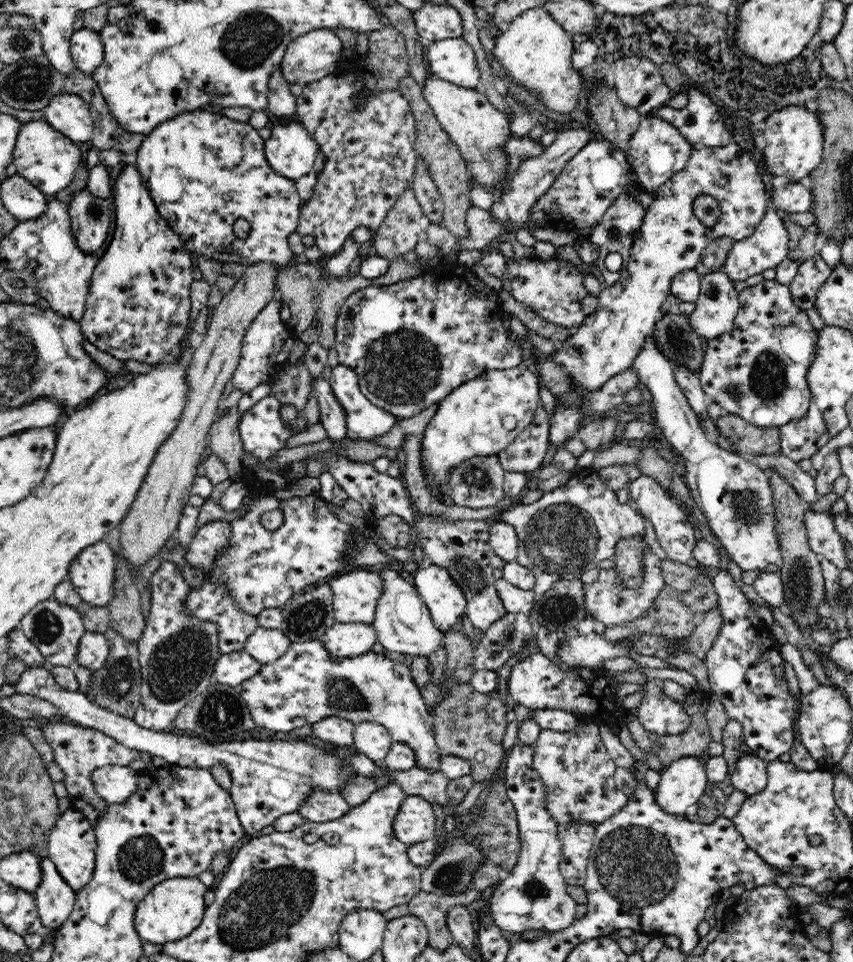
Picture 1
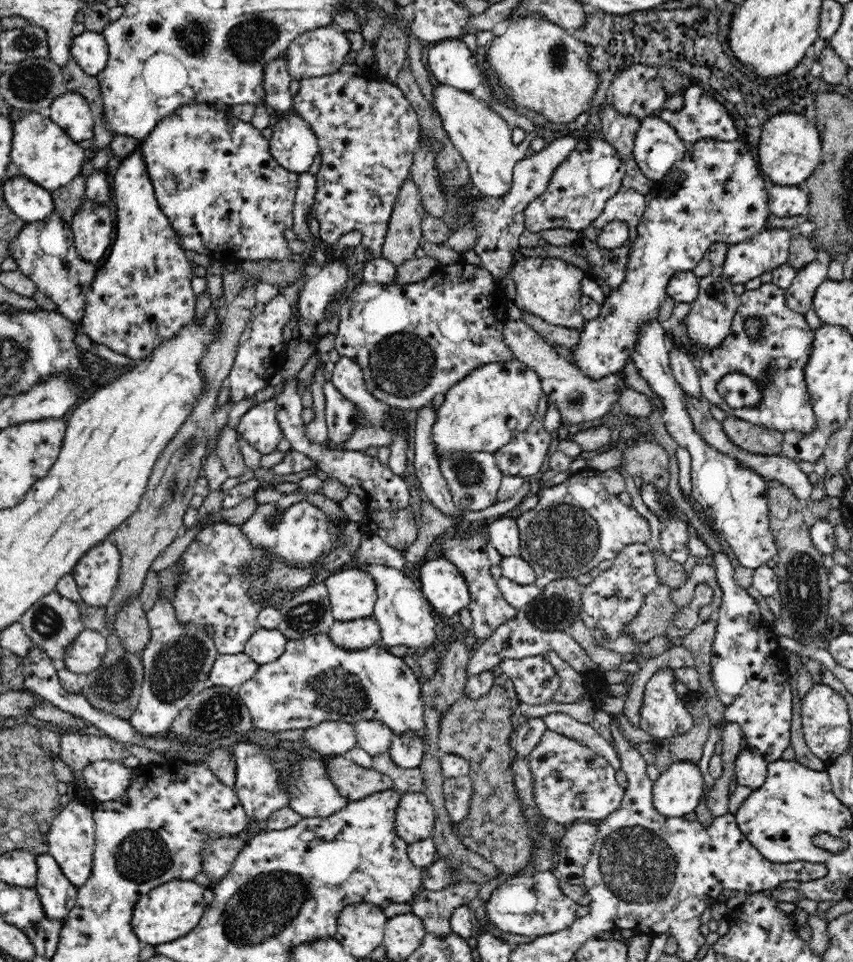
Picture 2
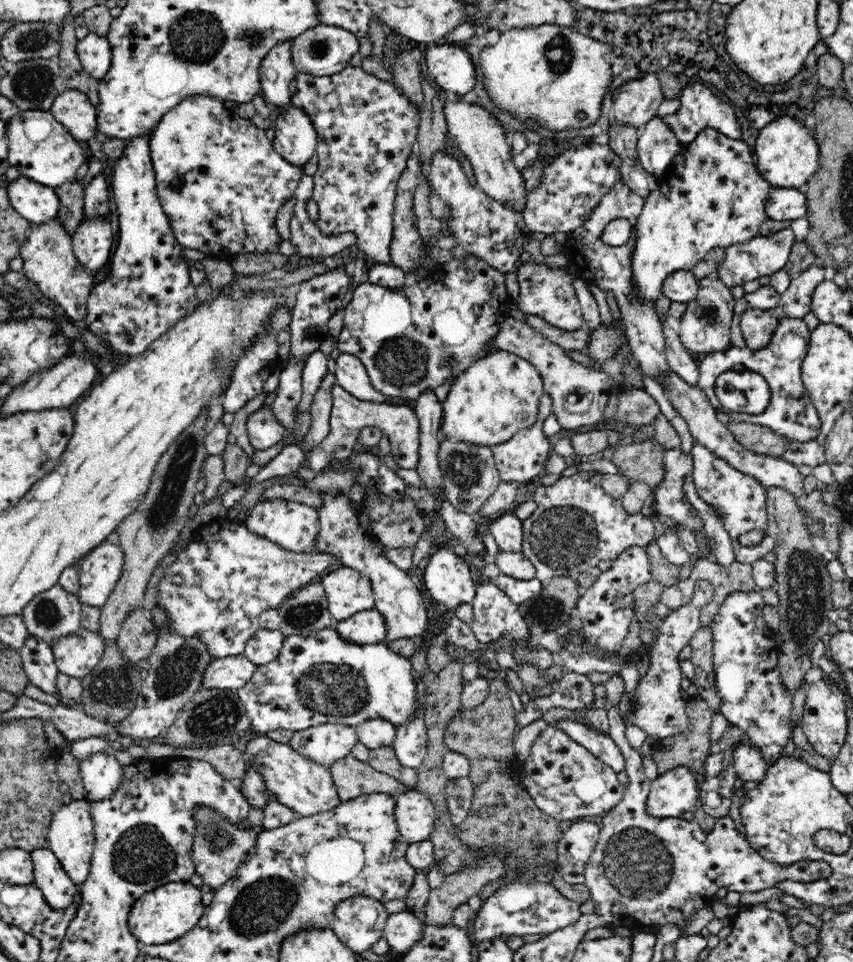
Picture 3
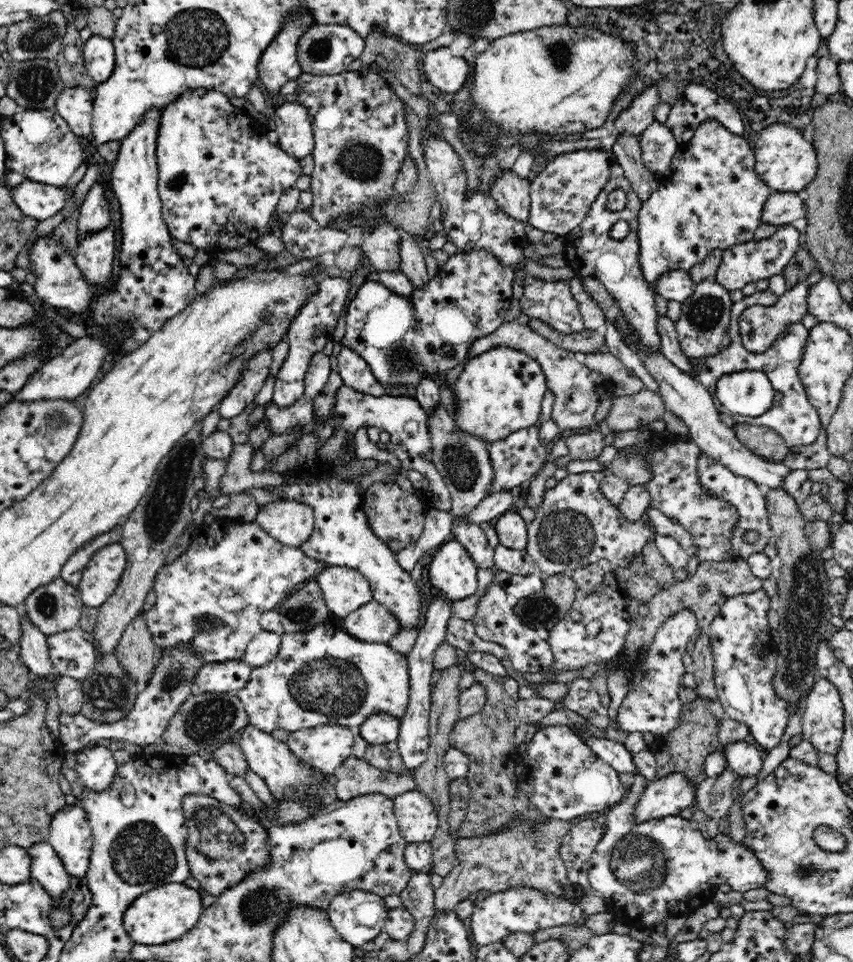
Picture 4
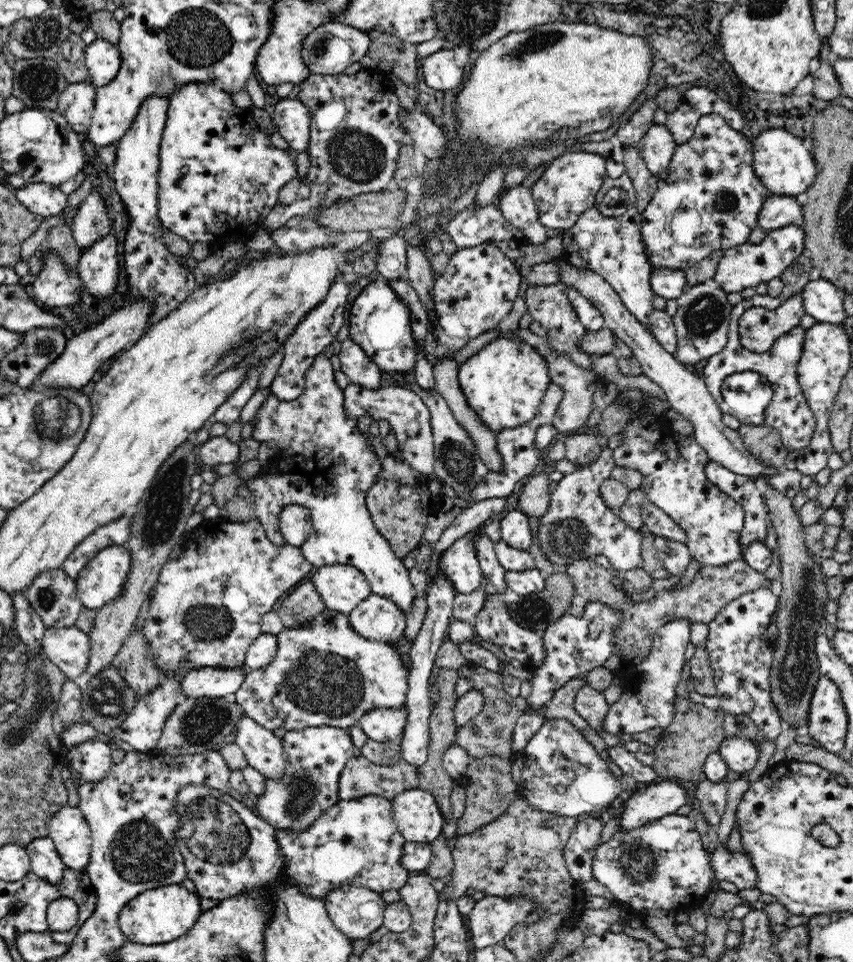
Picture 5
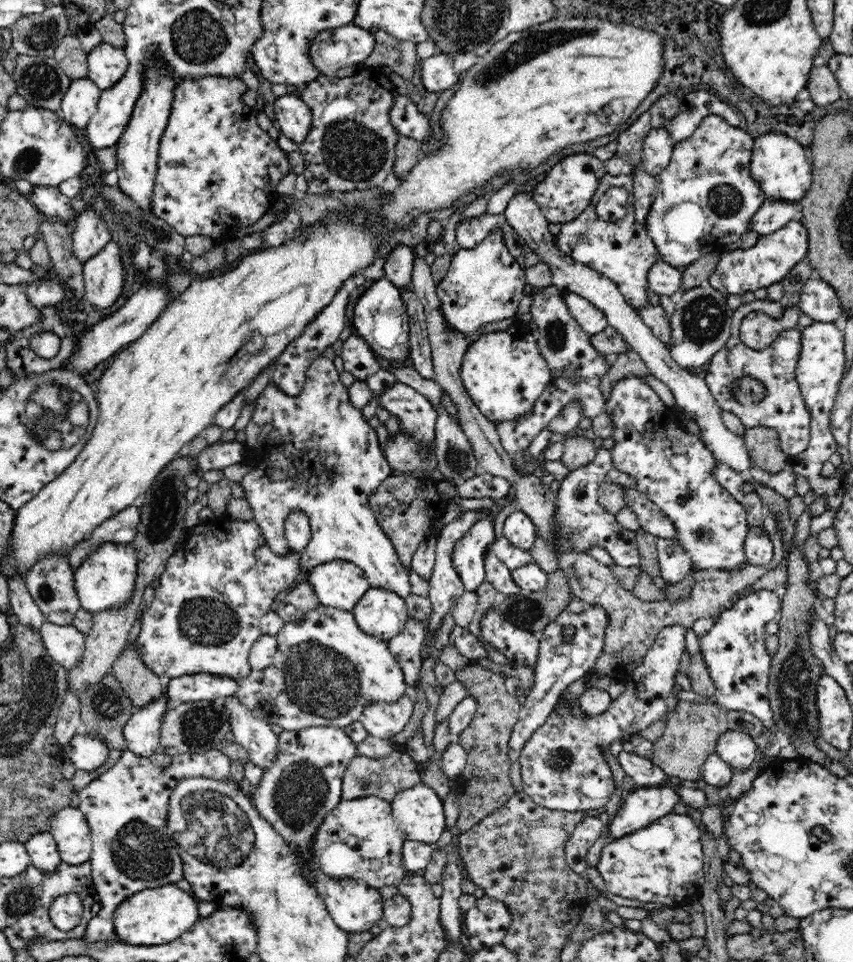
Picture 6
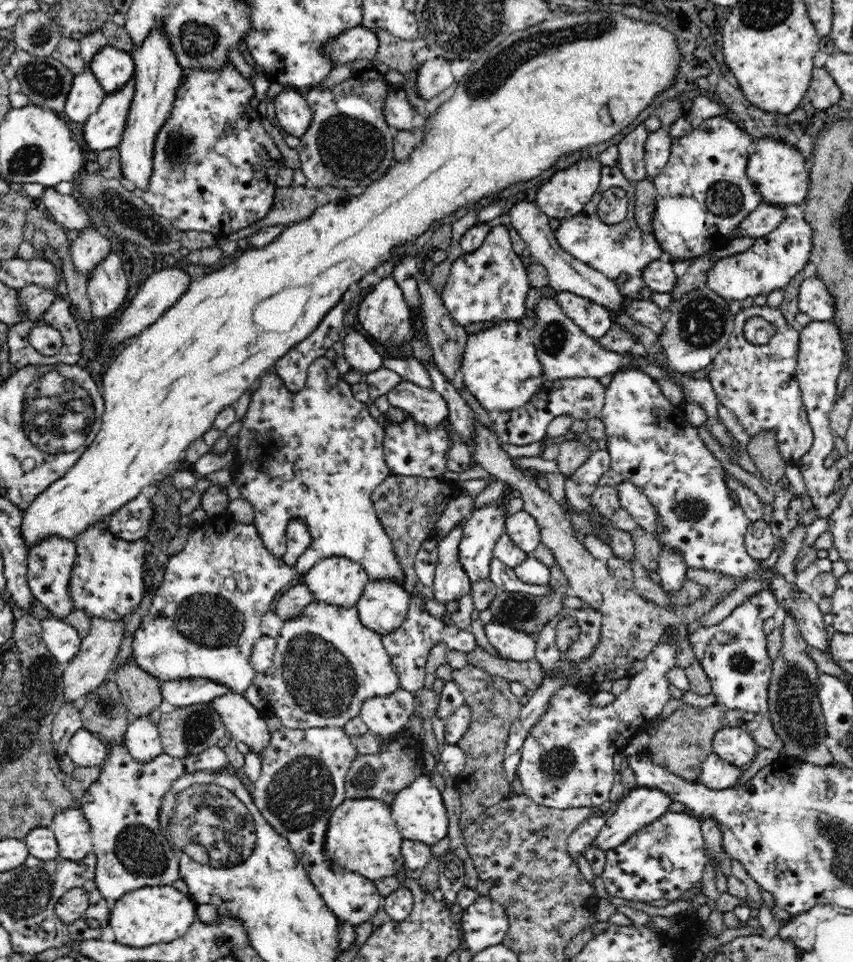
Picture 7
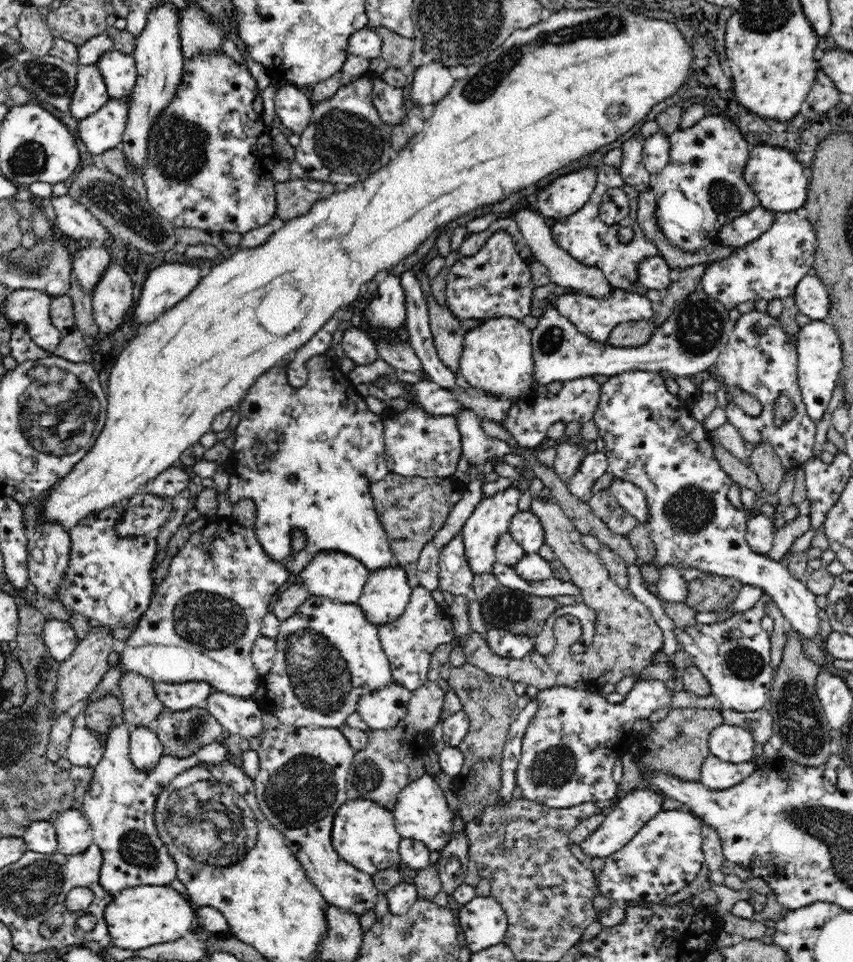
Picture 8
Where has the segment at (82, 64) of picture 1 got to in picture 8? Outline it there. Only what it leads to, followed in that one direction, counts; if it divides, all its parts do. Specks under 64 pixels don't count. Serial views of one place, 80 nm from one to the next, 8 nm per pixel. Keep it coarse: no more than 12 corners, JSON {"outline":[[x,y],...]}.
{"outline":[[114,48],[95,62],[108,95],[131,100],[132,55]]}

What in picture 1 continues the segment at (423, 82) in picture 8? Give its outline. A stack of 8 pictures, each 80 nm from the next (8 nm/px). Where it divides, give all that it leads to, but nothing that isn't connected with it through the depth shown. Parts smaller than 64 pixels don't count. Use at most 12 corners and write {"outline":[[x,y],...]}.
{"outline":[[463,36],[429,43],[431,74],[474,89],[481,80]]}

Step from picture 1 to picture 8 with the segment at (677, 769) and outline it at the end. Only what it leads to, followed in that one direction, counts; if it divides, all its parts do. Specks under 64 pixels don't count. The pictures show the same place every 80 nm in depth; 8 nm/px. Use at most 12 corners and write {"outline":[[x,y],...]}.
{"outline":[[650,787],[620,796],[581,844],[588,858],[611,856],[664,810]]}

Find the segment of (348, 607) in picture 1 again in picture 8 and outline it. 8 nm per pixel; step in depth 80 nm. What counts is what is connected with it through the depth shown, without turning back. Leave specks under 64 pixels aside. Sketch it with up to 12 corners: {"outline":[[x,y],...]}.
{"outline":[[319,552],[298,579],[313,596],[358,605],[370,571]]}

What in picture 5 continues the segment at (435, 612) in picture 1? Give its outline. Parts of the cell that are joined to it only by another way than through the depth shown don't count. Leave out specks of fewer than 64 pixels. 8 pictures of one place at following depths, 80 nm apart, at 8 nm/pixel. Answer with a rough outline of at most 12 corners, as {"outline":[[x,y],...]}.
{"outline":[[468,535],[438,556],[436,567],[457,595],[484,576]]}

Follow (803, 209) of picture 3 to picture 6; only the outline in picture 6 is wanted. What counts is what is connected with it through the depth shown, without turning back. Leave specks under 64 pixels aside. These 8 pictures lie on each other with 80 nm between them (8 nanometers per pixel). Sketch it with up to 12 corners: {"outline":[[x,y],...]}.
{"outline":[[766,198],[750,231],[776,232],[796,218],[796,204]]}

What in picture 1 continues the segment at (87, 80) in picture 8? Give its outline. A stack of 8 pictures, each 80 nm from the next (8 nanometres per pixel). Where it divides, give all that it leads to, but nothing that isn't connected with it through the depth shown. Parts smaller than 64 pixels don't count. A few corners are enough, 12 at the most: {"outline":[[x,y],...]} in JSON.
{"outline":[[62,92],[44,120],[74,143],[92,139],[87,102]]}

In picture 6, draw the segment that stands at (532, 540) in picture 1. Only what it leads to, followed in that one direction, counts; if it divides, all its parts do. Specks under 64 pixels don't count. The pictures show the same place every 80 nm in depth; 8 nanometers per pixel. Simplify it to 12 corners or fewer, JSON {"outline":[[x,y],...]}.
{"outline":[[602,447],[560,480],[545,539],[556,557],[604,548],[639,565],[636,531],[599,501],[613,469]]}

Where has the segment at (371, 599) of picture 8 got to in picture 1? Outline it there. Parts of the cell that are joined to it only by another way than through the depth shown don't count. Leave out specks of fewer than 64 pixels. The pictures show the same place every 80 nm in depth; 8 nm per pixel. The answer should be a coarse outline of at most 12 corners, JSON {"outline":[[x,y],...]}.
{"outline":[[336,623],[321,642],[335,660],[369,652],[370,624]]}

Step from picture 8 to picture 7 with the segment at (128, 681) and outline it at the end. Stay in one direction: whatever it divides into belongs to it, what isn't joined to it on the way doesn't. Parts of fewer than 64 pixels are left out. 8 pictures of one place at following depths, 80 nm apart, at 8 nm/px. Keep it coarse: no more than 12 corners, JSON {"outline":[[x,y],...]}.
{"outline":[[134,659],[110,679],[135,719],[157,713],[163,699],[158,678]]}

